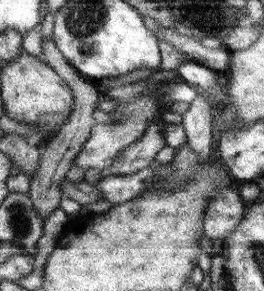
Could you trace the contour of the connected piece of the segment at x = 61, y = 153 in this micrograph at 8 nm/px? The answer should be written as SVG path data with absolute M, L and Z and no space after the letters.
M53 37L43 41L41 47L43 62L45 61L46 65L49 65L62 76L63 81L66 81L67 85L70 86L74 95L72 115L62 125L62 129L45 146L41 146L39 170L35 174L31 174L30 177L31 183L27 194L33 202L33 207L37 215L45 220L59 207L59 203L64 197L60 190L60 183L67 176L71 164L77 158L79 151L82 151L84 143L89 139L92 127L96 125L96 121L93 118L93 111L95 111L101 99L99 91L95 89L92 81L85 80L83 75L67 62L65 56L57 48Z

